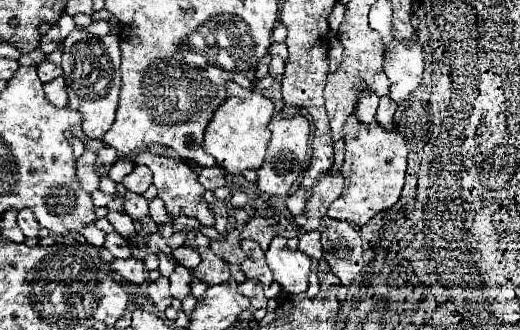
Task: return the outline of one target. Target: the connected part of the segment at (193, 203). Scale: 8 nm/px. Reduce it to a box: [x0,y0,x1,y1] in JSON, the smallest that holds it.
[135,151,215,225]

